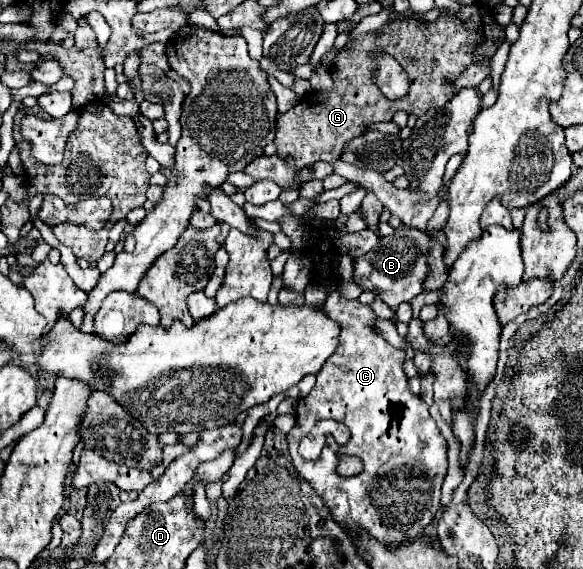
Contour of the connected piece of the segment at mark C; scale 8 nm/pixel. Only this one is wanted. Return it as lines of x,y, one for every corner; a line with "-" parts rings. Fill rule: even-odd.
318,236
308,256
328,294
320,308
340,324
342,332
334,356
316,374
316,386
308,396
300,398
302,406
296,408
296,424
288,432
292,464
320,492
336,522
346,530
364,526
382,542
410,542
422,534
424,526
420,524
430,524
440,510
440,488
448,470
446,440
428,414
428,406
408,388
408,376
402,370
404,350
390,346
378,334
374,328
376,314
368,304
342,298
332,268
336,246
328,238
-
322,418
346,424
350,440
338,452
330,452
330,456
324,452
318,460
304,460
298,454
298,444
312,430
314,422
-
340,454
360,458
364,470
350,478
340,476
336,470

